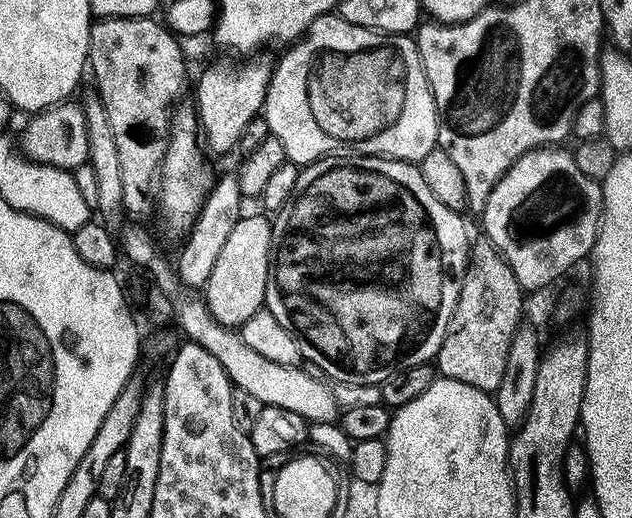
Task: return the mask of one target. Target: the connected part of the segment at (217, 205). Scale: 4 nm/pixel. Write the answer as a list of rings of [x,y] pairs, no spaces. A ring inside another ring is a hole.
[[[230,172],[223,178],[221,175],[215,181],[213,189],[210,190],[210,195],[206,198],[202,211],[198,214],[197,221],[194,222],[193,229],[181,243],[181,245],[183,244],[182,251],[178,254],[178,260],[176,259],[176,267],[183,287],[205,287],[208,276],[212,276],[212,268],[216,264],[216,259],[220,257],[220,252],[224,248],[224,240],[228,240],[232,228],[236,228],[236,224],[244,216],[242,205],[244,205],[244,199],[237,173]]]

